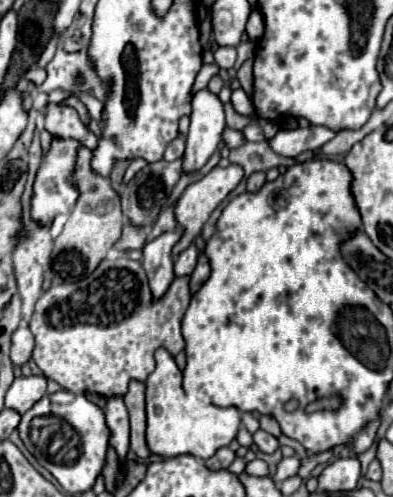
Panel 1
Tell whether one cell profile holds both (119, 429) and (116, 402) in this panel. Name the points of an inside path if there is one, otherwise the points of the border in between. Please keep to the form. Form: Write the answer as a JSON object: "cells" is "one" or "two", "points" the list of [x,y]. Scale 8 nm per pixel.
{"cells":"one","points":[[113,424]]}

